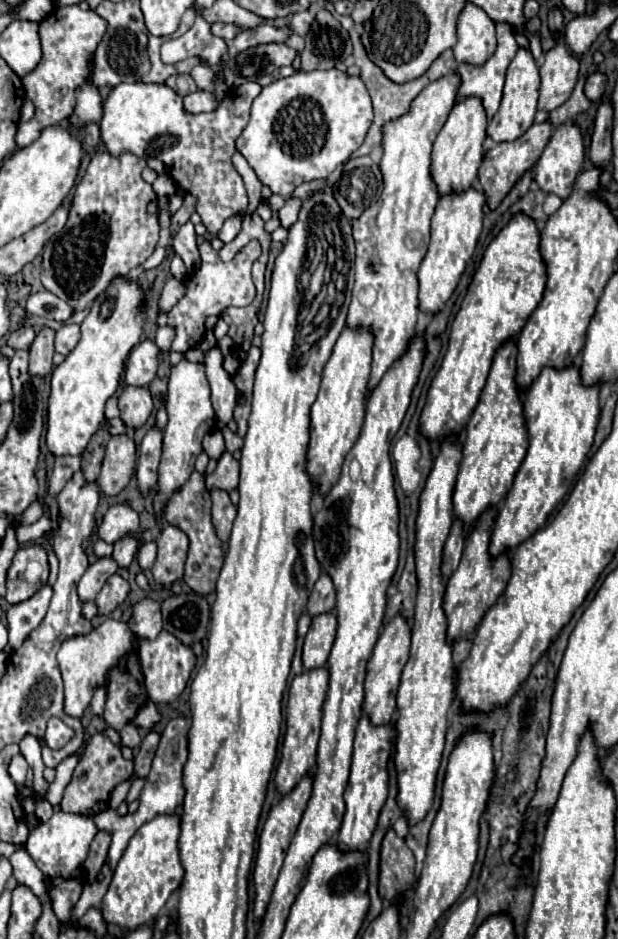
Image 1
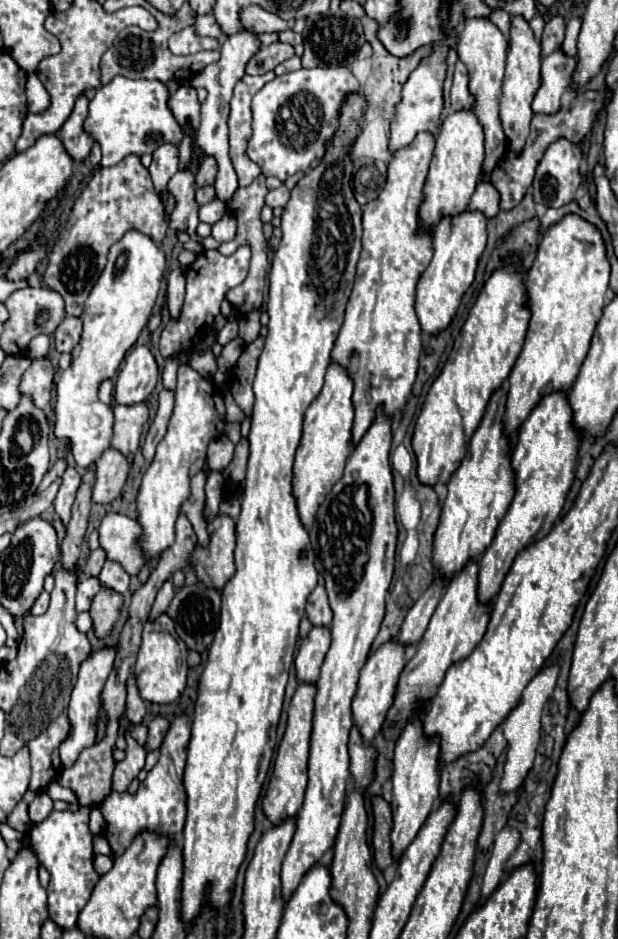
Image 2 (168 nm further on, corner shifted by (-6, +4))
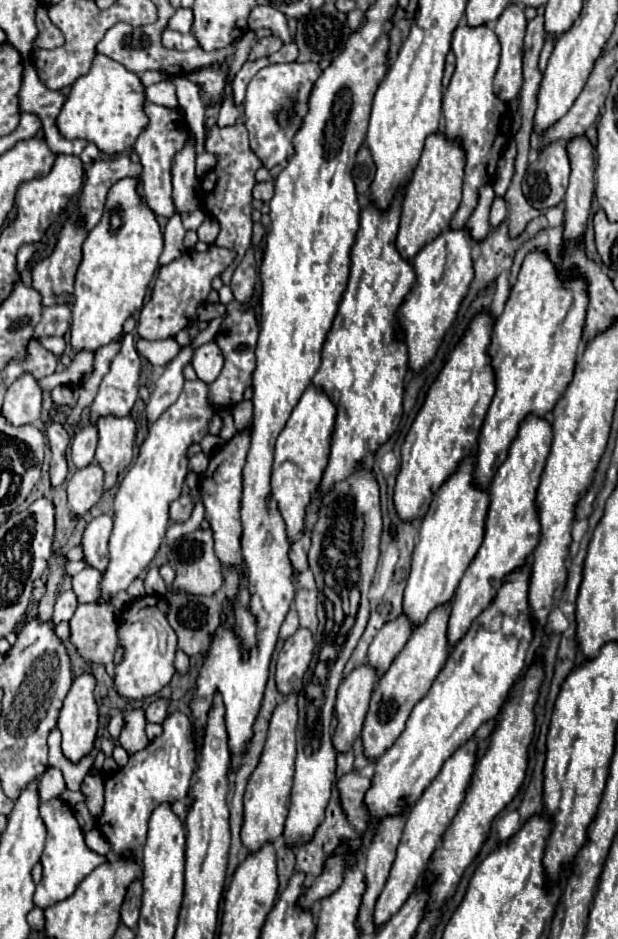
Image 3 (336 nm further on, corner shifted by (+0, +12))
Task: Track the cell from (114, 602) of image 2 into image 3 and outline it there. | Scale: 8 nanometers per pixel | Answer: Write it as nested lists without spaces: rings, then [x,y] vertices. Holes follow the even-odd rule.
[[[91,602],[85,606],[77,606],[73,618],[71,618],[71,642],[77,646],[77,652],[91,660],[91,662],[99,662],[105,664],[107,672],[114,676],[113,652],[117,648],[117,618],[119,618],[119,610],[109,604],[109,602]]]

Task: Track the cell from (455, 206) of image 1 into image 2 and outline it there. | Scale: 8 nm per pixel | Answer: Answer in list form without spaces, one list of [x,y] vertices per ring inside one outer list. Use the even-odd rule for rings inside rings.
[[[463,212],[451,218],[447,216],[433,230],[433,260],[417,284],[417,300],[415,300],[415,310],[423,332],[437,336],[451,324],[455,312],[459,310],[463,294],[475,280],[475,270],[485,250],[485,244],[487,244],[487,218],[481,212]]]

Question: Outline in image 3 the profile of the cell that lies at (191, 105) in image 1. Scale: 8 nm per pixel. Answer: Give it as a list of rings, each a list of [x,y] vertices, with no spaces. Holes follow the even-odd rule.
[[[159,82],[159,84],[153,84],[149,88],[145,88],[145,94],[147,94],[147,100],[153,102],[153,104],[159,104],[159,106],[165,106],[165,108],[179,108],[179,102],[177,102],[177,94],[175,94],[175,84],[173,82]]]

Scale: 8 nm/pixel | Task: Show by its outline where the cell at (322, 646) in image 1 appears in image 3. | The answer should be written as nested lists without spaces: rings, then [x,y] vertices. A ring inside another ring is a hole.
[[[299,628],[293,636],[289,636],[279,652],[277,658],[277,670],[275,670],[275,682],[279,692],[285,696],[289,692],[299,692],[303,674],[311,662],[313,654],[313,632]]]

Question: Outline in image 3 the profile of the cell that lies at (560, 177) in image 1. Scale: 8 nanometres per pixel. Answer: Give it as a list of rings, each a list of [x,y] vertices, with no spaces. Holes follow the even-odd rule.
[[[549,144],[539,152],[537,162],[529,164],[523,178],[523,194],[535,208],[557,206],[567,190],[571,162],[563,144]]]

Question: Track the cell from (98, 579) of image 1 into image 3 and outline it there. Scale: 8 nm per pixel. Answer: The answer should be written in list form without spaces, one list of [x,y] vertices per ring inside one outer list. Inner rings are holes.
[[[65,590],[59,594],[55,602],[55,612],[53,612],[53,622],[59,624],[61,620],[69,620],[73,616],[73,610],[77,608],[77,598],[73,598],[73,590]]]

